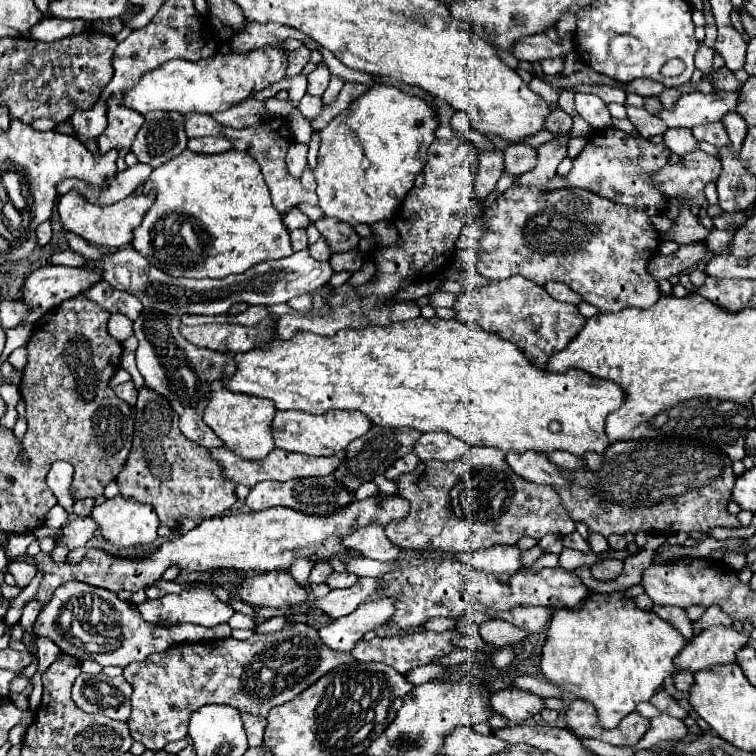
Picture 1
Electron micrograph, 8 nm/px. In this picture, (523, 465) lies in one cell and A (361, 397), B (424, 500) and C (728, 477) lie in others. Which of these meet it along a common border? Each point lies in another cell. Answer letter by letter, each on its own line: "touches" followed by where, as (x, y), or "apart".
A: touches (525, 451)
B: touches (521, 476)
C: touches (562, 477)

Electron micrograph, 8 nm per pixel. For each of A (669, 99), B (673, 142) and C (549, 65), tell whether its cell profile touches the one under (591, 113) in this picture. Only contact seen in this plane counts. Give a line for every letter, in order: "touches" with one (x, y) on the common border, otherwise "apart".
A: apart
B: apart
C: apart

